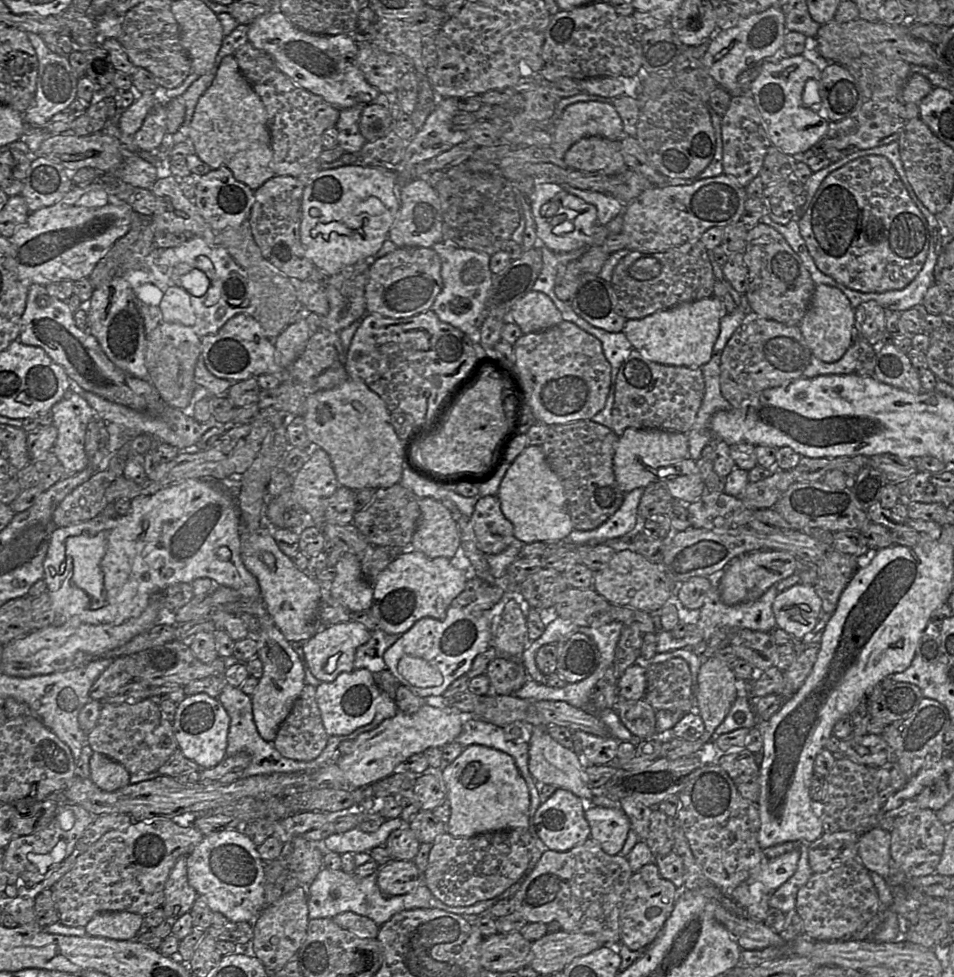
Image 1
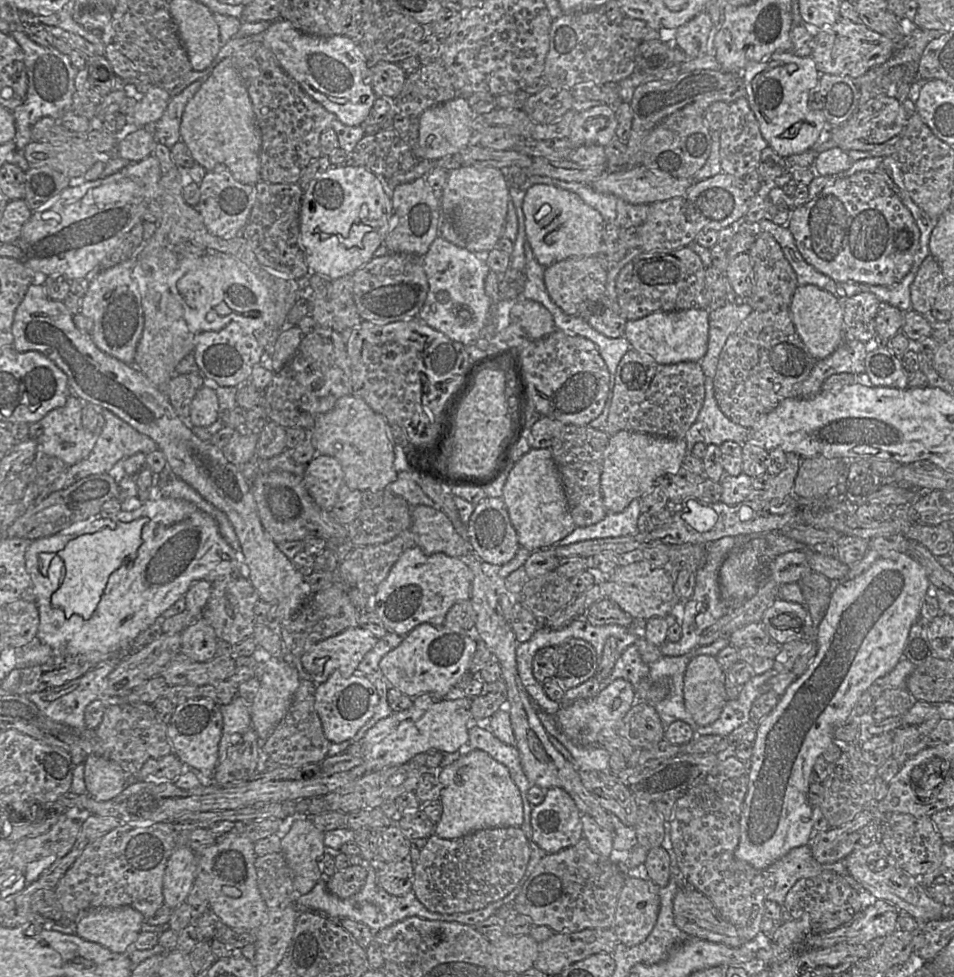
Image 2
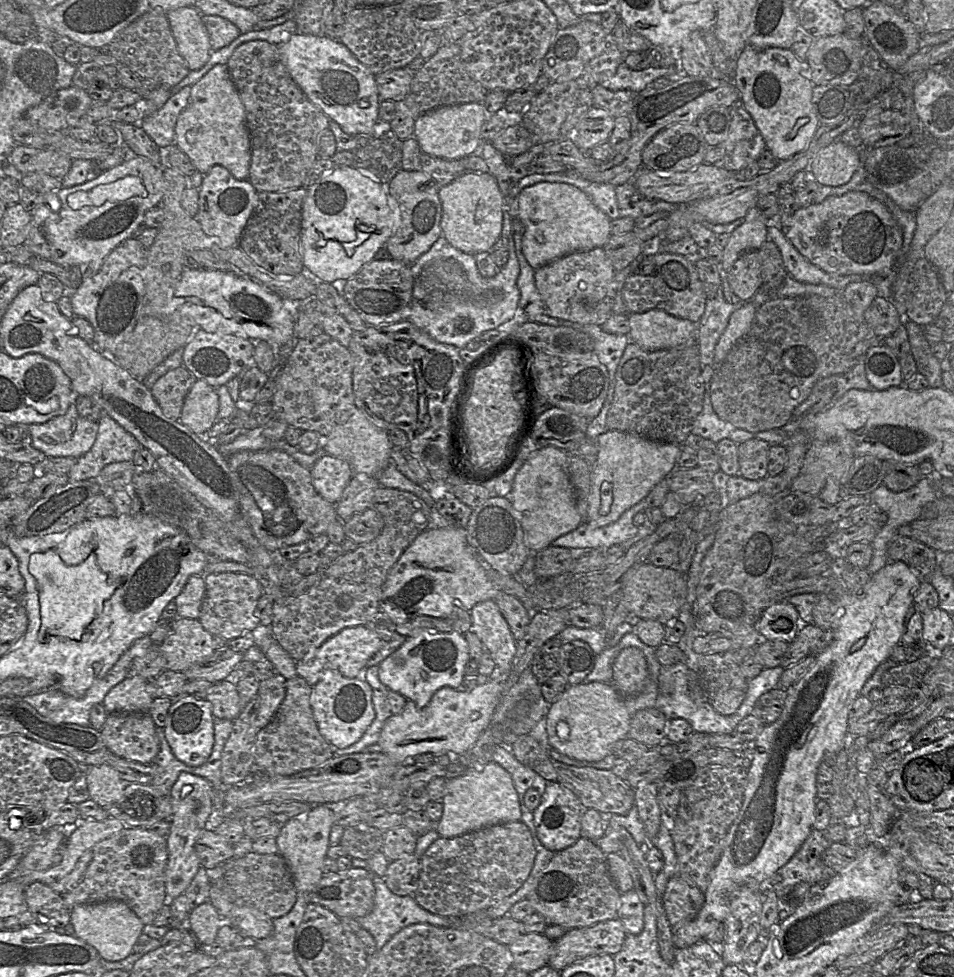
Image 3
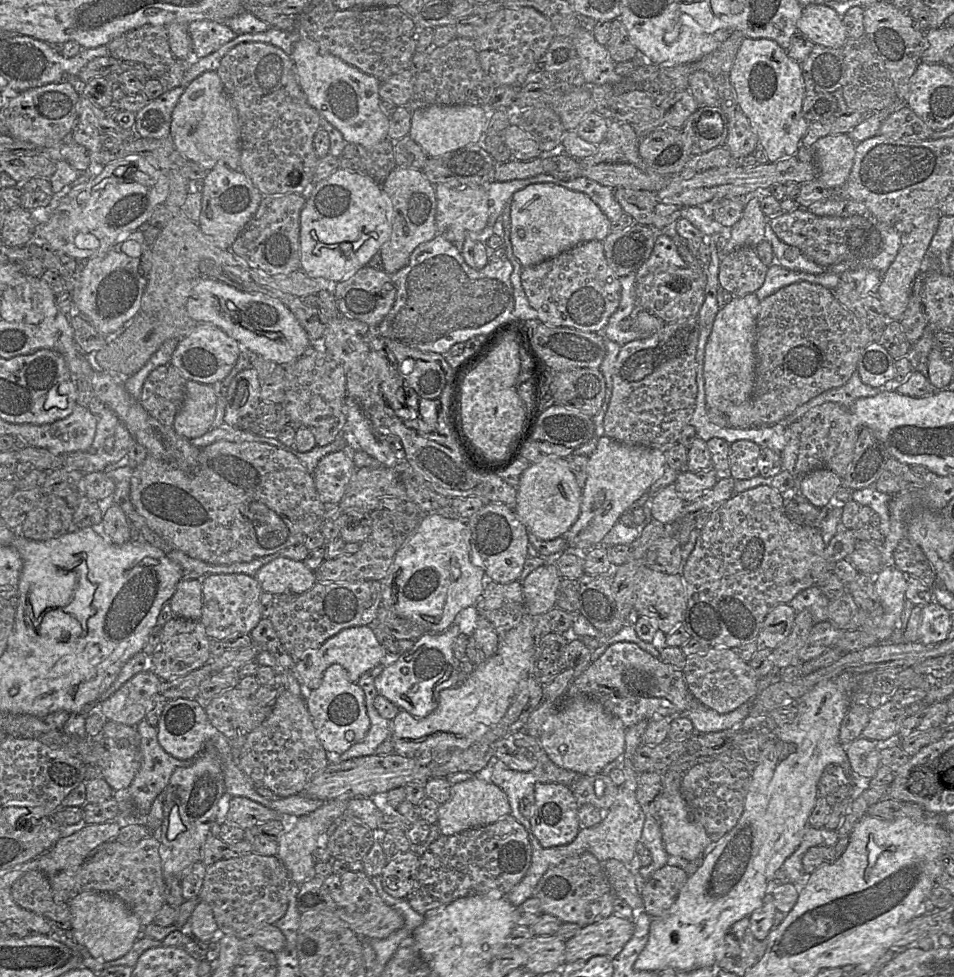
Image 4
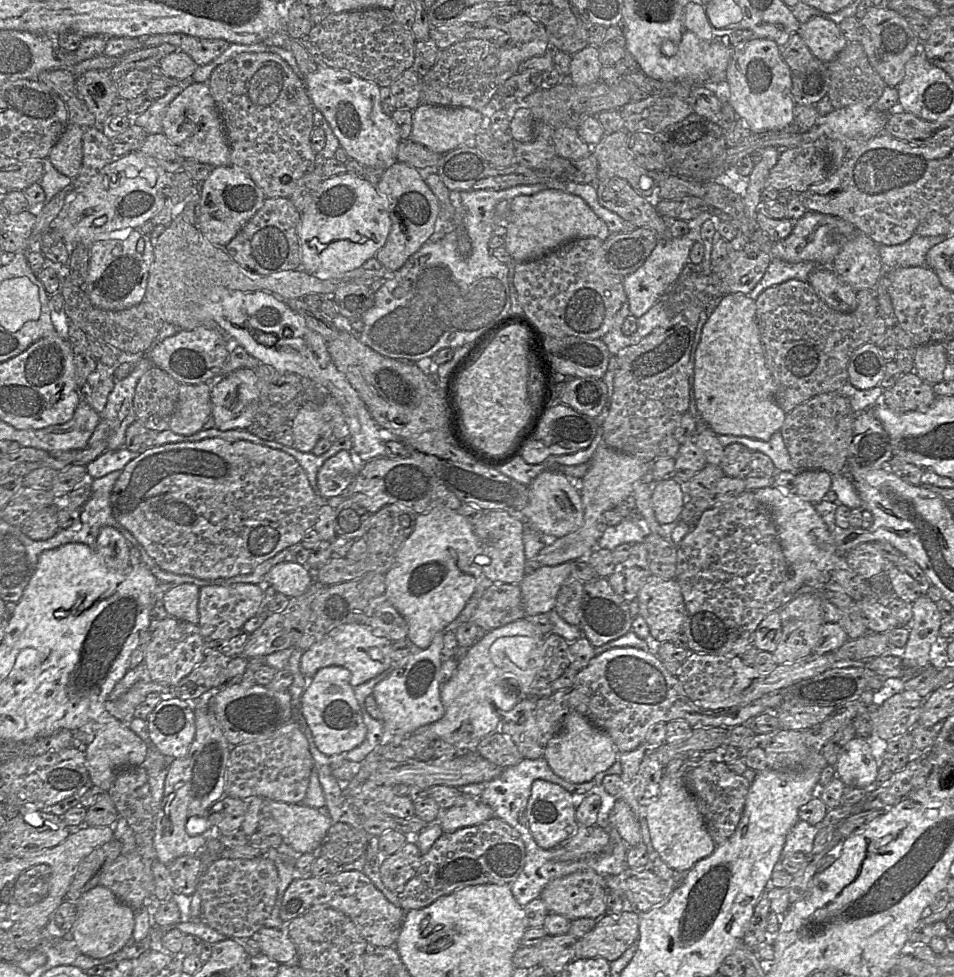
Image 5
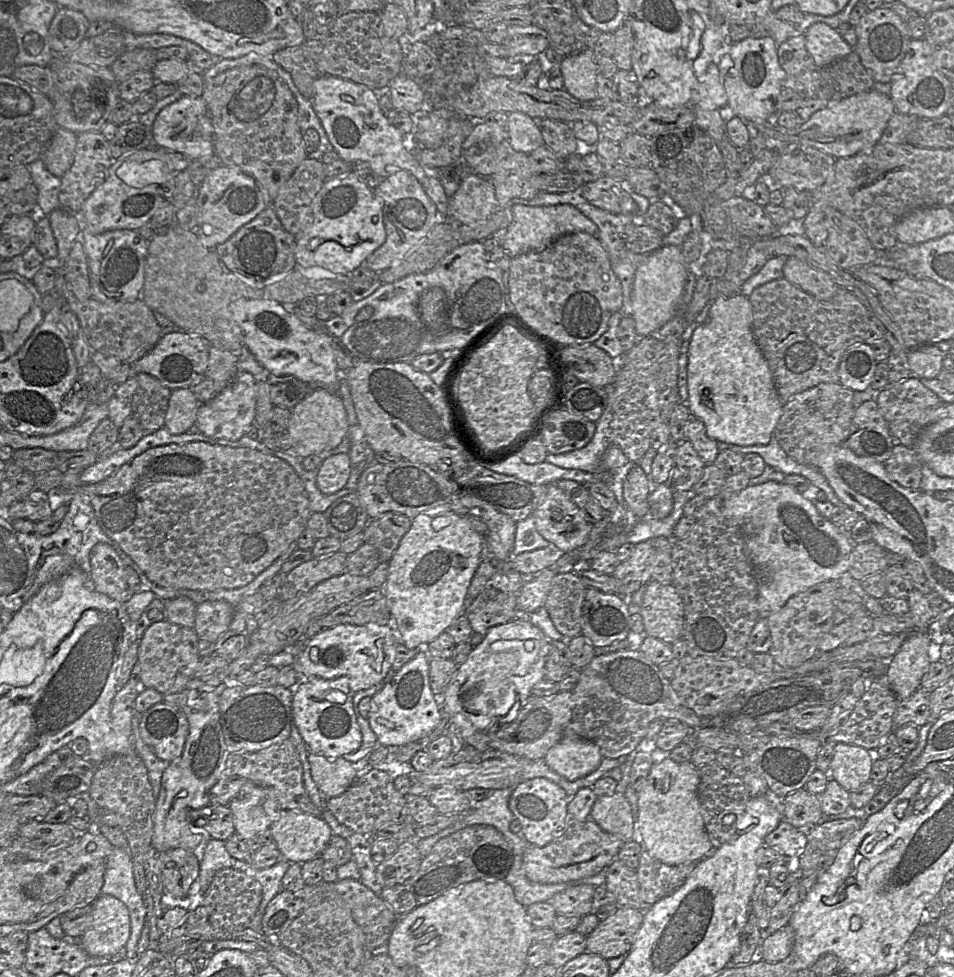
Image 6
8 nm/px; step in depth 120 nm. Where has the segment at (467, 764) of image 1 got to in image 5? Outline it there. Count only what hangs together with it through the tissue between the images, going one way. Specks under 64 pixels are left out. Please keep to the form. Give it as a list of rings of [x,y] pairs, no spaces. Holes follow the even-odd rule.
[[[466,796],[463,805],[442,810],[439,825],[443,833],[454,832],[460,828],[482,823],[493,816],[494,813],[490,806],[479,798]]]

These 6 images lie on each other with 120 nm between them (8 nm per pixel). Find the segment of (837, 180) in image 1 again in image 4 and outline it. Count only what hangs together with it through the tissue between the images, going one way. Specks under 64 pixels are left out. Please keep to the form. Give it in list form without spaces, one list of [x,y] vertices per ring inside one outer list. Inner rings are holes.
[[[799,207],[793,212],[782,212],[768,218],[767,223],[782,242],[798,248],[806,257],[821,266],[843,261],[871,260],[880,247],[880,234],[876,227],[868,219],[858,215],[817,216],[808,209]]]

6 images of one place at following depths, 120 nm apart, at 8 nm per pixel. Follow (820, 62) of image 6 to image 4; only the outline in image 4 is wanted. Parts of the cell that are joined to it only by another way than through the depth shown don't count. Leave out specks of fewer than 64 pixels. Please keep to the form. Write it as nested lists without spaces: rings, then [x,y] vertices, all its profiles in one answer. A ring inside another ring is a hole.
[[[822,4],[803,7],[797,28],[814,44],[829,48],[842,48],[848,39],[842,17]]]

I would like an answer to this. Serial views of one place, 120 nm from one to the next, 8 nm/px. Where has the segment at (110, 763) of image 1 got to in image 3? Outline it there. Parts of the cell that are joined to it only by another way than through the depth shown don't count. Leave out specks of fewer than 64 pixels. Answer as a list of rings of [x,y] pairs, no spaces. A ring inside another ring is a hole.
[[[107,764],[91,766],[86,773],[89,799],[99,806],[106,808],[114,805],[122,799],[125,787],[128,782],[124,781],[117,770]]]

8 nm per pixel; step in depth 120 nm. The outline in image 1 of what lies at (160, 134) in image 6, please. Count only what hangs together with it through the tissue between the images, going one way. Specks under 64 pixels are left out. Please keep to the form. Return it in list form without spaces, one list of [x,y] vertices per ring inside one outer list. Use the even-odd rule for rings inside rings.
[[[234,55],[223,58],[212,84],[200,97],[190,123],[189,139],[203,162],[212,169],[228,167],[236,180],[252,190],[275,176],[265,106],[242,75]]]

